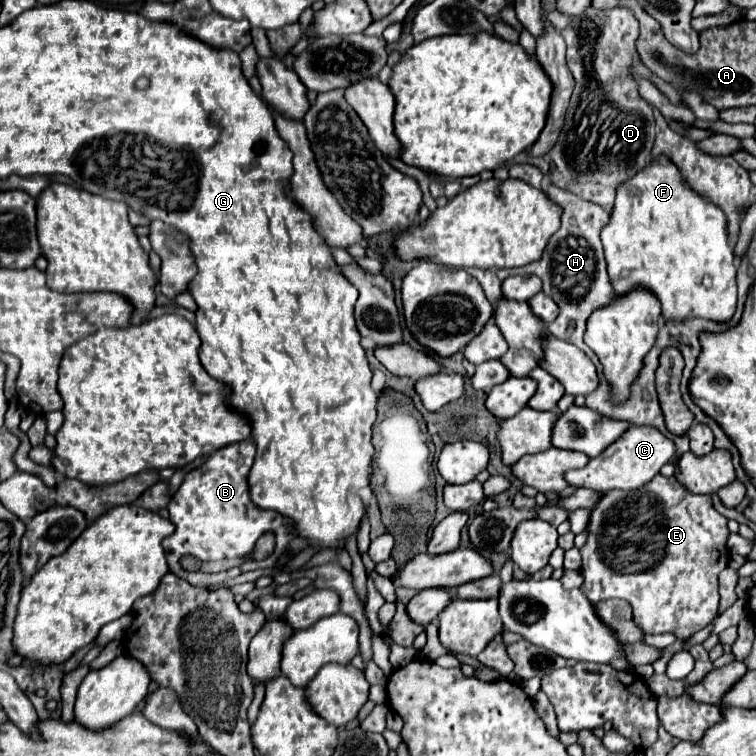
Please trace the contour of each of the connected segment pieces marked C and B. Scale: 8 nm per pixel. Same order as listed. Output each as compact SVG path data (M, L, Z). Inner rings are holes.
M628 427L628 431L622 433L620 439L616 439L612 445L608 445L598 457L592 457L584 467L566 471L564 479L570 483L570 487L586 487L598 493L606 493L612 489L630 489L626 485L642 487L648 483L664 463L668 463L674 455L674 443L664 437L654 427Z
M252 439L240 441L222 447L220 451L214 451L206 461L202 461L200 467L186 473L182 485L178 487L178 491L172 495L168 503L170 521L174 523L176 531L170 537L166 537L162 543L168 559L168 567L174 575L180 575L188 583L200 587L222 583L226 577L232 579L244 571L274 567L276 559L282 555L286 545L294 539L292 535L288 535L290 529L286 519L282 519L278 513L274 515L274 511L258 509L250 501L250 489L246 477L252 467L254 455L256 455L256 445L252 443ZM268 531L276 535L276 545L274 545L274 553L264 561L246 561L238 569L230 569L228 573L212 573L212 575L202 571L186 571L180 565L180 559L186 555L192 555L198 561L220 561L220 559L244 557L254 549L258 537Z

